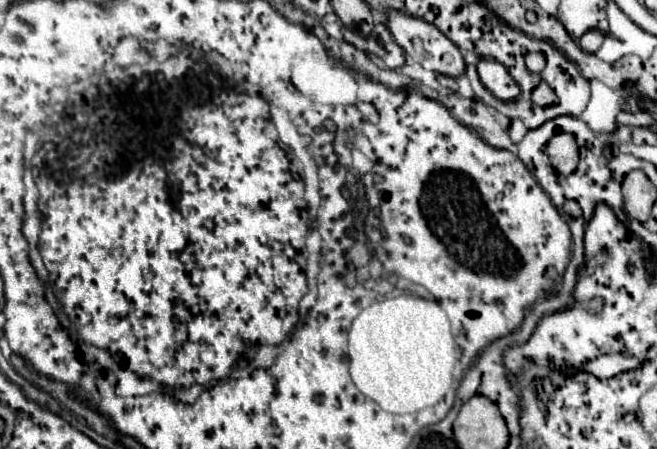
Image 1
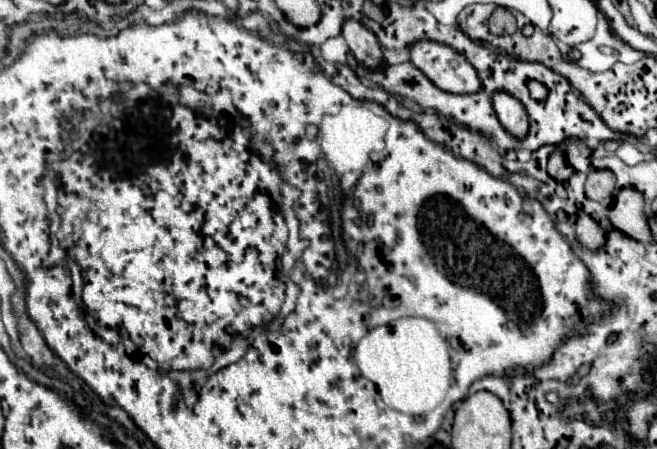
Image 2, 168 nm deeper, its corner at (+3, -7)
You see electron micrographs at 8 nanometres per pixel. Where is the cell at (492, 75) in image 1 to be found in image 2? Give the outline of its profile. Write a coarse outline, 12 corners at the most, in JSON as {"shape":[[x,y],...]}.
{"shape":[[493,92],[499,122],[517,138],[527,134],[527,112],[509,92]]}

